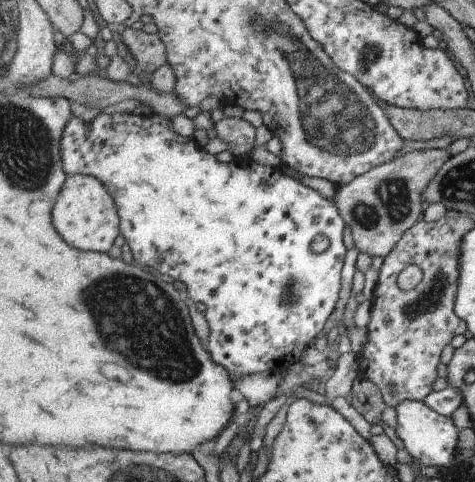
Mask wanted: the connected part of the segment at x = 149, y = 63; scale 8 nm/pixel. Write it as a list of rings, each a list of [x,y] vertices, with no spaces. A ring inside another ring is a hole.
[[[128,27],[122,36],[136,64],[143,72],[156,73],[168,63],[168,48],[165,41],[159,38],[159,34]]]

